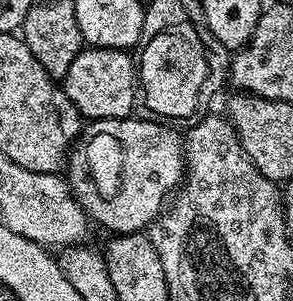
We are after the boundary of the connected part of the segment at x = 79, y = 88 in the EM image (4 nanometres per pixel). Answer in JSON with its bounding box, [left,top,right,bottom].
[60,47,136,121]

